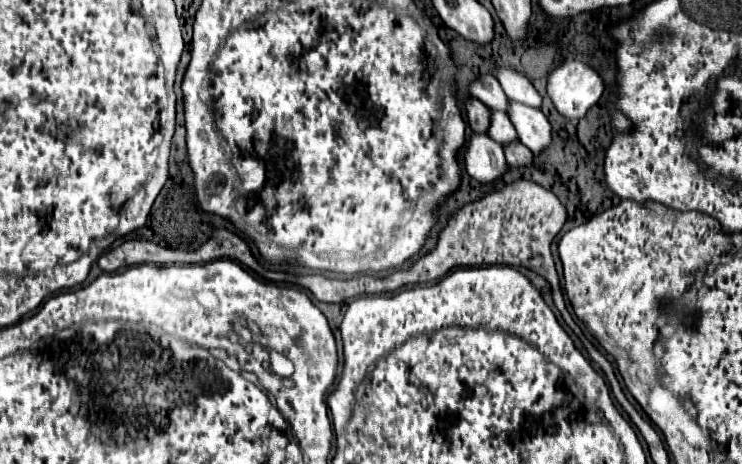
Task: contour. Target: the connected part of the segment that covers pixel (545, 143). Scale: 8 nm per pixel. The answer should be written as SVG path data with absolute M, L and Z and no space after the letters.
M509 102L509 118L517 128L519 140L537 156L551 146L551 124L541 110L529 108L519 102Z

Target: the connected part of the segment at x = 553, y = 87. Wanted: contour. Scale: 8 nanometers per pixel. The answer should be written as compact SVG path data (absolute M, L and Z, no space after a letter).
M565 60L547 78L547 94L565 118L583 118L603 96L603 78L585 62Z

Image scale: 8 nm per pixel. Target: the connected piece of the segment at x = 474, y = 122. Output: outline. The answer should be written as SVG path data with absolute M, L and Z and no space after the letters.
M471 98L467 102L467 118L469 118L469 126L473 132L487 134L491 126L491 110L485 104L481 104L477 98Z

